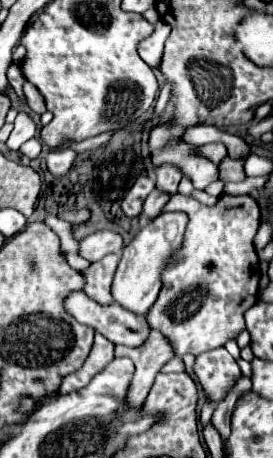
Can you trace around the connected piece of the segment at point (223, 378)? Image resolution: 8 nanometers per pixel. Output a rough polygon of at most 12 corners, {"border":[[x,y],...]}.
{"border":[[225,348],[199,354],[193,372],[209,402],[221,402],[239,380]]}

